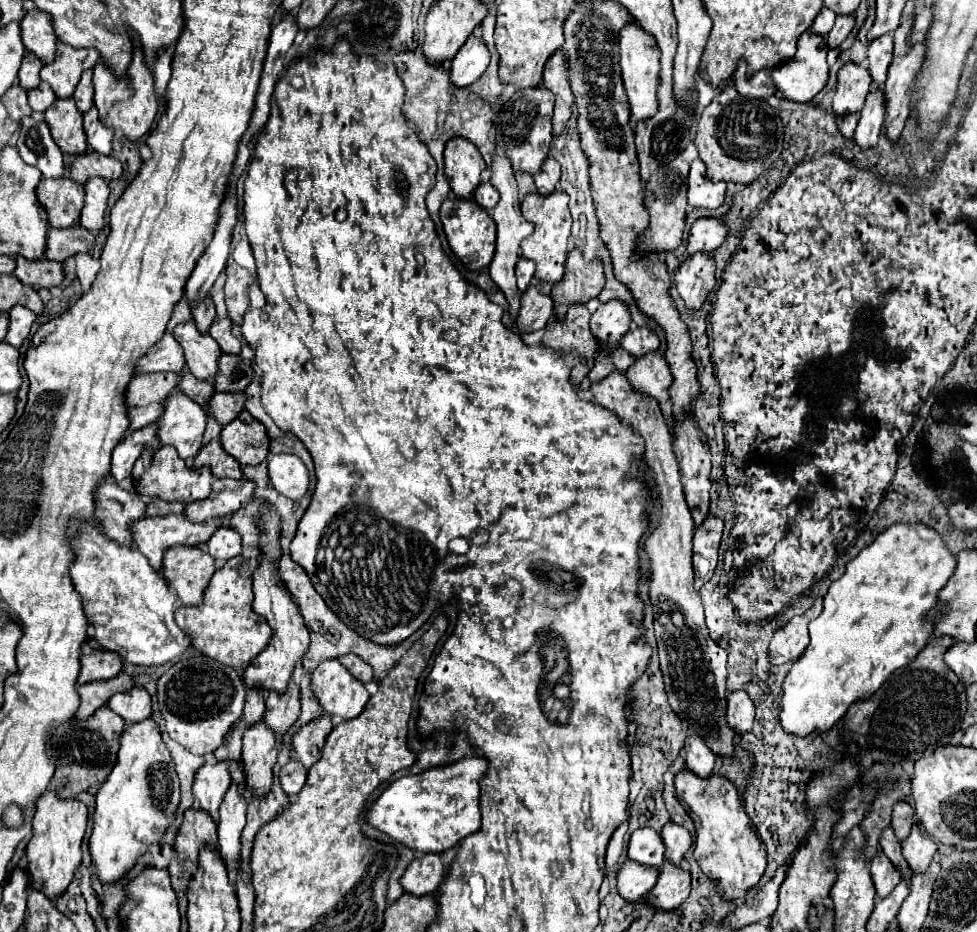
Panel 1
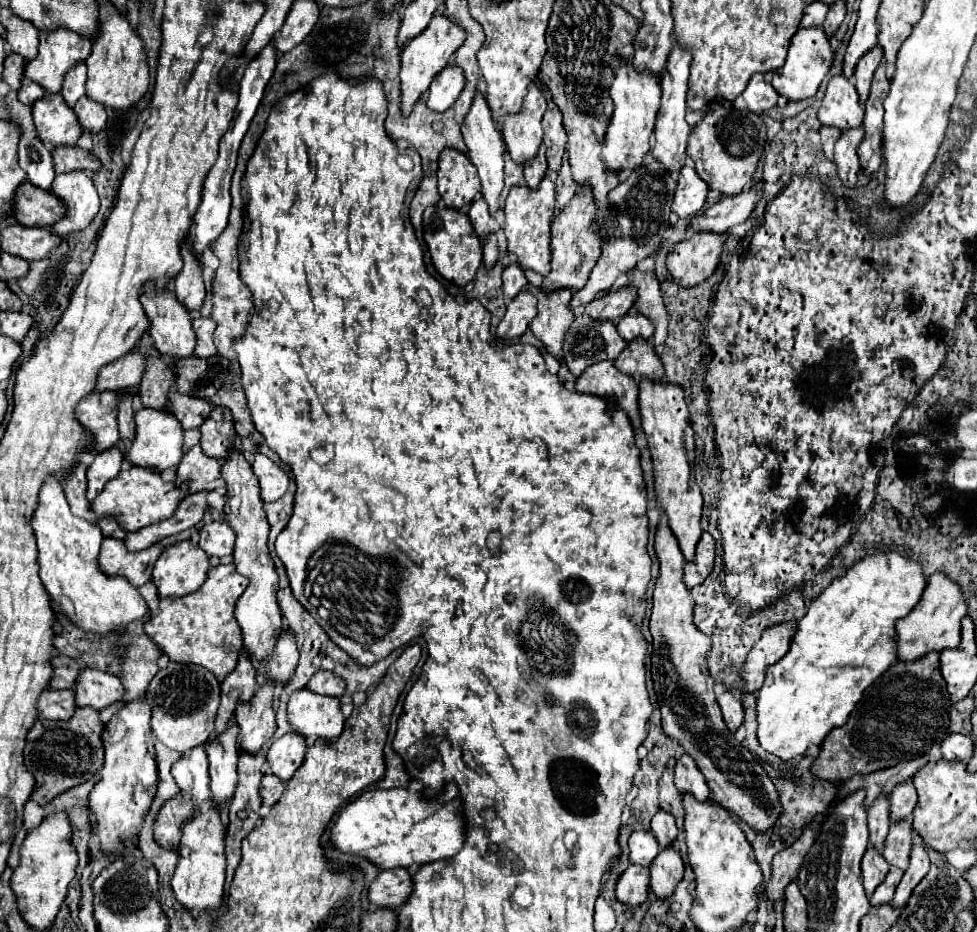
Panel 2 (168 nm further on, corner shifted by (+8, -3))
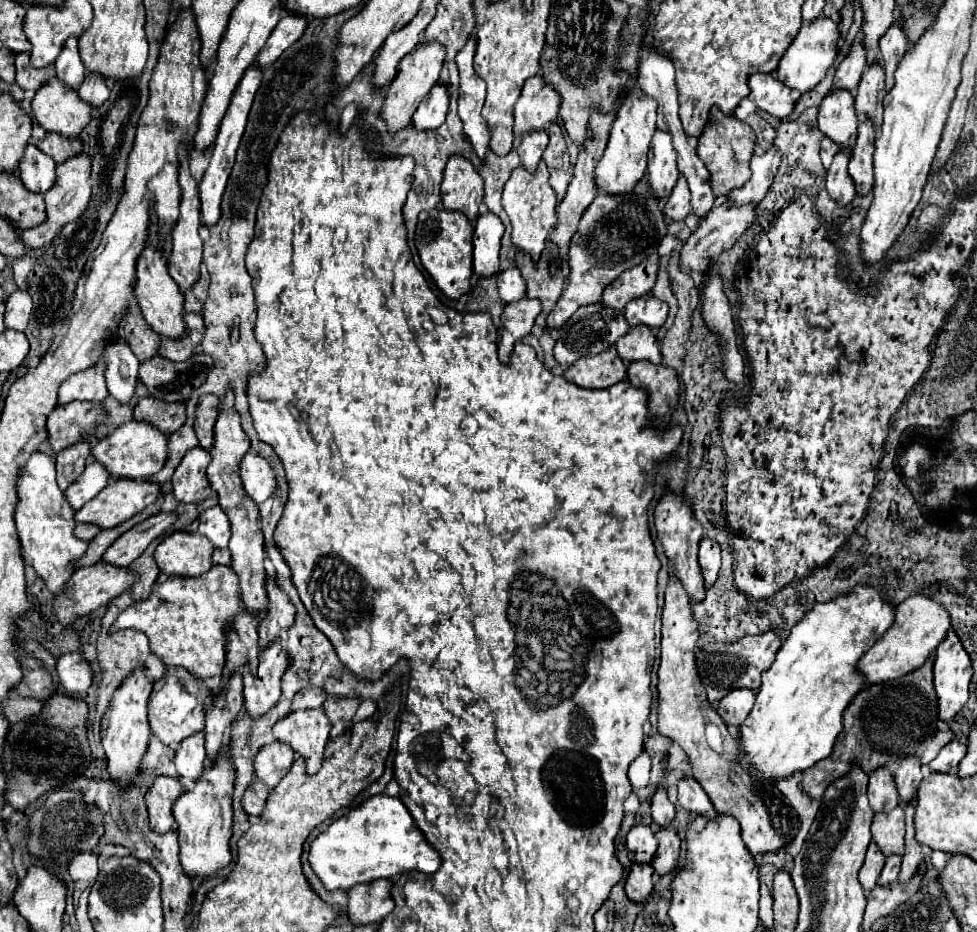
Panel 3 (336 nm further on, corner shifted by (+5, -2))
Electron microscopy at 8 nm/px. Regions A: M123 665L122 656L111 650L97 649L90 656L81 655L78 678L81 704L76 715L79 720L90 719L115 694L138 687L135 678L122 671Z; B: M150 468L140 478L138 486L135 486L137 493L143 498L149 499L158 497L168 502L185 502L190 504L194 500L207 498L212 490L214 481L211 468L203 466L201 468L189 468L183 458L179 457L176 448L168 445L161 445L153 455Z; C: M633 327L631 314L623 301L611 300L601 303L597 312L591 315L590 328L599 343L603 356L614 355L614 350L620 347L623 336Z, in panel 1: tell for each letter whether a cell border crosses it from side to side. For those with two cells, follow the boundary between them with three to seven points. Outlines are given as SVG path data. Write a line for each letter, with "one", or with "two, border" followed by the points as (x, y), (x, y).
A: two, border (122, 671), (108, 679), (95, 680), (80, 685)
B: one
C: one

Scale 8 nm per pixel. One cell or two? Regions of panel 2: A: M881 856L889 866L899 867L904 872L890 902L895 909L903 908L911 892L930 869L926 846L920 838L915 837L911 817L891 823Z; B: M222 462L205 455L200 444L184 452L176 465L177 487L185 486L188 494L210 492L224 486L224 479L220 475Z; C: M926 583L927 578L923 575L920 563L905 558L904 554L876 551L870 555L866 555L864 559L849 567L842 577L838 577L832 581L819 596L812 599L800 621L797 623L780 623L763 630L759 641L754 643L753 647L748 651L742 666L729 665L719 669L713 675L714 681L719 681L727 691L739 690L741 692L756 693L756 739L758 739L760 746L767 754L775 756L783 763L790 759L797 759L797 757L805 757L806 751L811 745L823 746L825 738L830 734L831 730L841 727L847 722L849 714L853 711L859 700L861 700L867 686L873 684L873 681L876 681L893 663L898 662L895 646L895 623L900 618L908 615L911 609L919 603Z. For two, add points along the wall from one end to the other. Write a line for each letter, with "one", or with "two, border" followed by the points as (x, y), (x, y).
A: two, border (914, 836), (909, 854), (904, 871)
B: one
C: two, border (797, 623), (787, 649), (764, 672), (764, 679), (757, 694)

